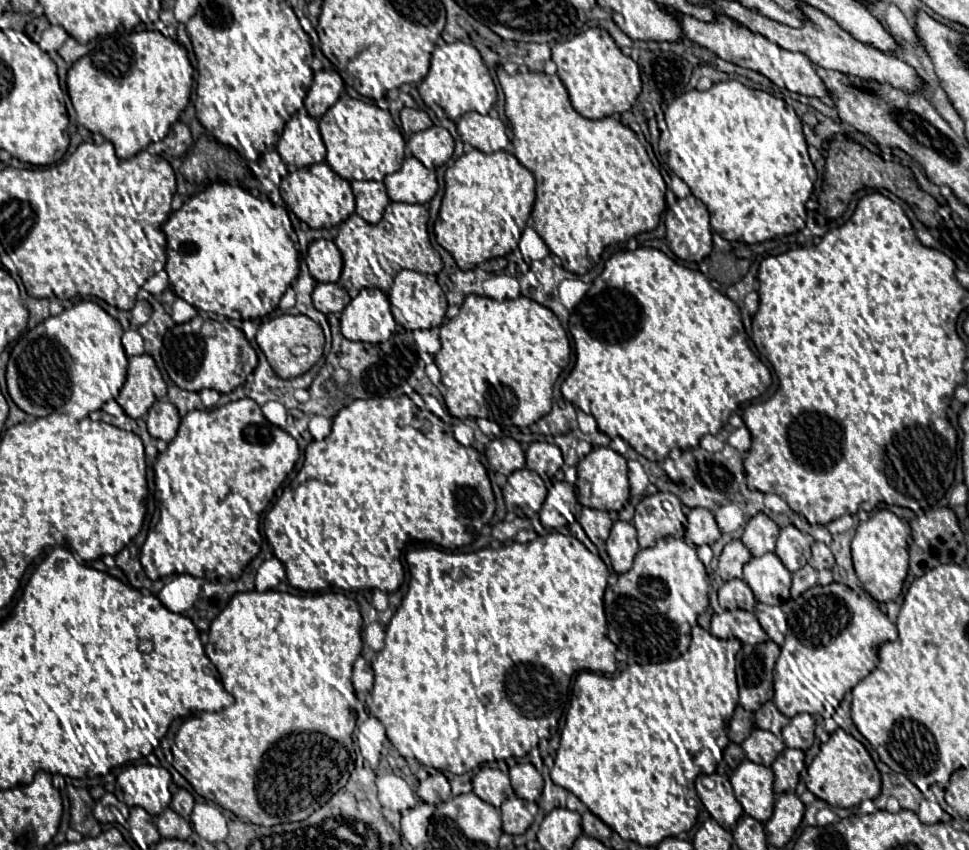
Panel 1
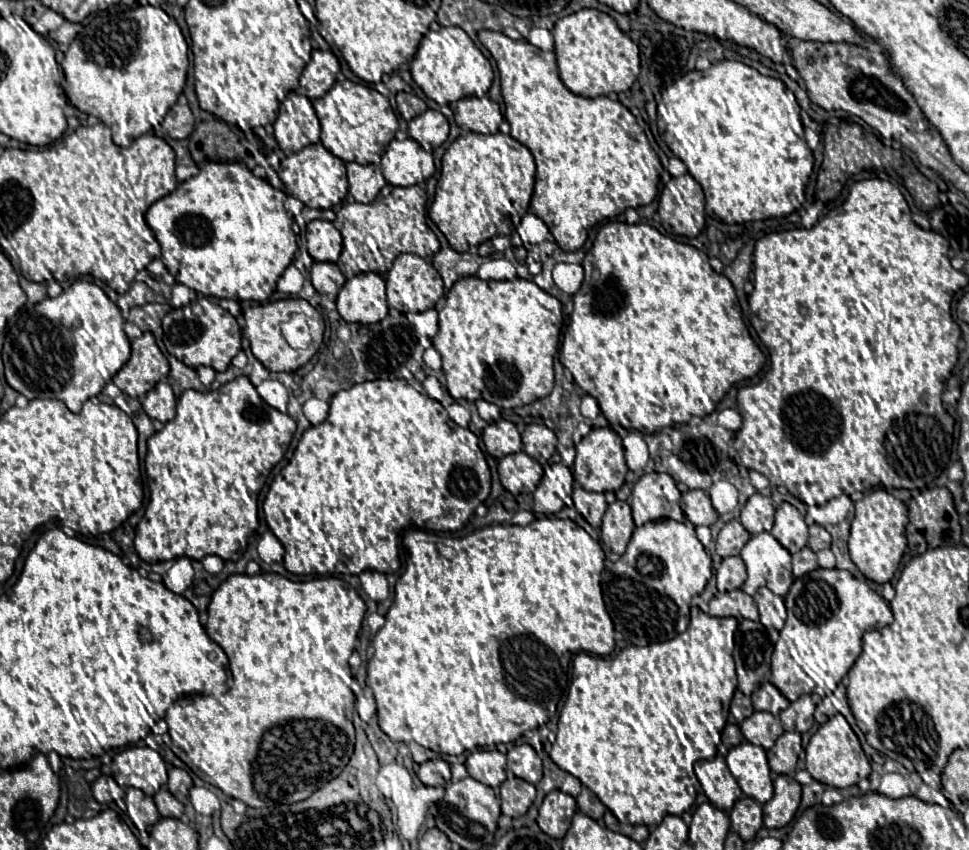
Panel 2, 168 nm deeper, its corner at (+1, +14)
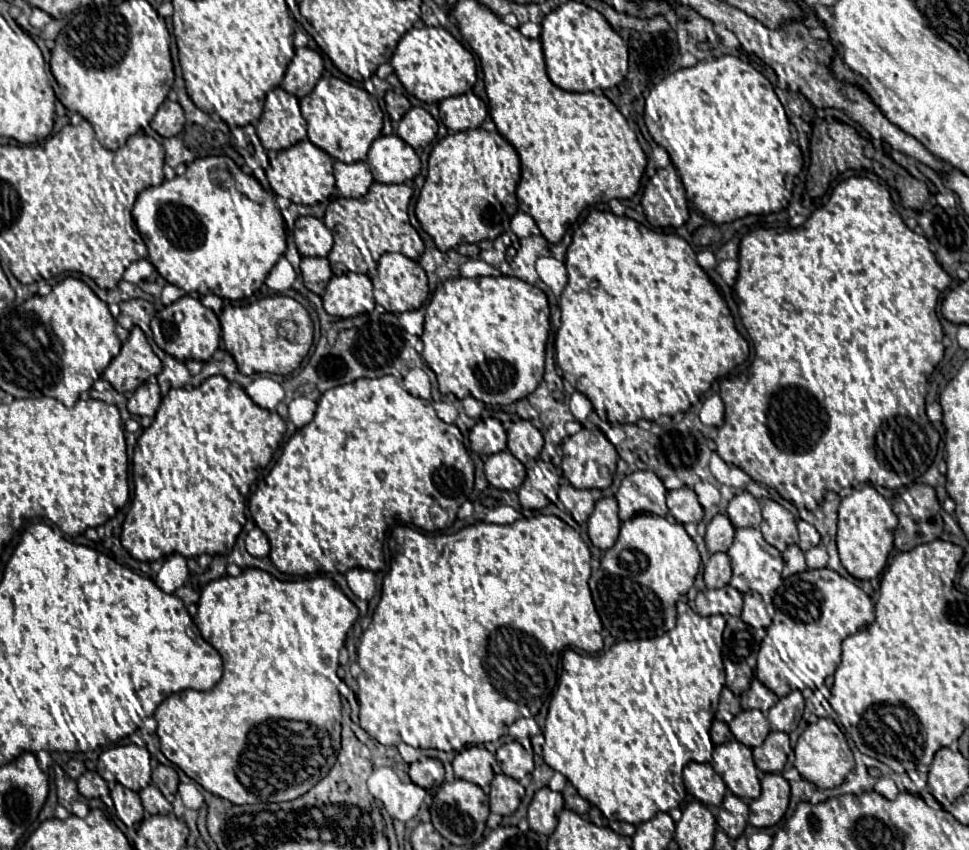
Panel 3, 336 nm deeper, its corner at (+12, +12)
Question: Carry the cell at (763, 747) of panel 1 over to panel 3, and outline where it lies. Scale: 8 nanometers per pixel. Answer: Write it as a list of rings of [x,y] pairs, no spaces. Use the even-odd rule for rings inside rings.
[[[743,710],[729,722],[729,728],[733,736],[749,748],[761,746],[767,734],[771,732],[767,718],[759,710]]]

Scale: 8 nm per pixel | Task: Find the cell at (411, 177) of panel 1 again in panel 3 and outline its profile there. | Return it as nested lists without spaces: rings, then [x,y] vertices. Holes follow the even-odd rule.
[[[395,134],[379,136],[369,148],[367,162],[373,178],[381,184],[411,182],[421,170],[421,160],[415,150]]]

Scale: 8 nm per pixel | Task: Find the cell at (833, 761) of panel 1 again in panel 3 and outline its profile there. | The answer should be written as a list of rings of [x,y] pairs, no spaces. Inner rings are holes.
[[[819,718],[815,724],[809,724],[794,748],[795,768],[799,774],[815,784],[817,788],[837,788],[843,784],[847,774],[853,770],[855,760],[847,746],[847,740],[839,726],[831,718]]]

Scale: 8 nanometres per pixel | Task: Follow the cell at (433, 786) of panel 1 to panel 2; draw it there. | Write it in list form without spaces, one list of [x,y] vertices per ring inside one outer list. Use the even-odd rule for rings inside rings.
[[[442,758],[428,760],[428,762],[420,764],[418,778],[426,786],[446,786],[450,782],[450,766]]]

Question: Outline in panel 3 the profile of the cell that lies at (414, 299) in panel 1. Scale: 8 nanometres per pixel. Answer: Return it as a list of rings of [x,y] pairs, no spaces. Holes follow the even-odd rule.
[[[383,254],[377,262],[377,276],[373,278],[373,294],[375,302],[381,304],[387,312],[407,312],[407,310],[417,310],[425,304],[429,296],[429,286],[427,286],[427,276],[425,270],[411,258],[403,254]]]

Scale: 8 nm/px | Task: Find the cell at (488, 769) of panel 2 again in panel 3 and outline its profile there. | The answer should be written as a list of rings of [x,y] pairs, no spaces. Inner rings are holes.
[[[471,746],[455,756],[453,770],[455,770],[457,778],[473,782],[473,784],[481,786],[483,790],[487,790],[487,786],[491,784],[491,780],[495,776],[495,764],[497,764],[497,760],[489,750]]]

